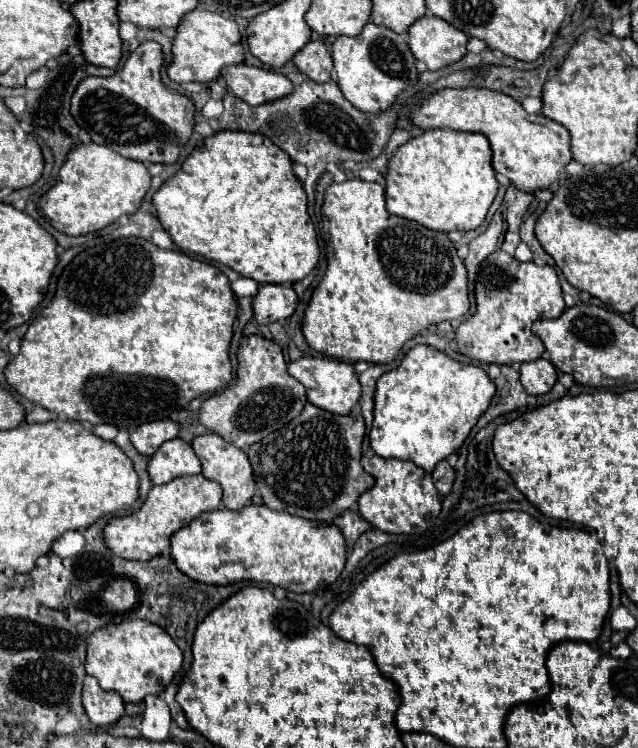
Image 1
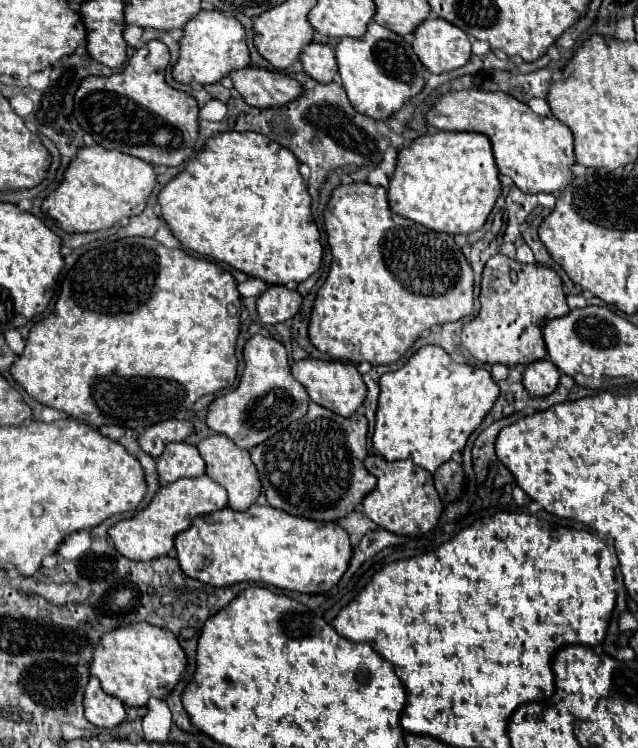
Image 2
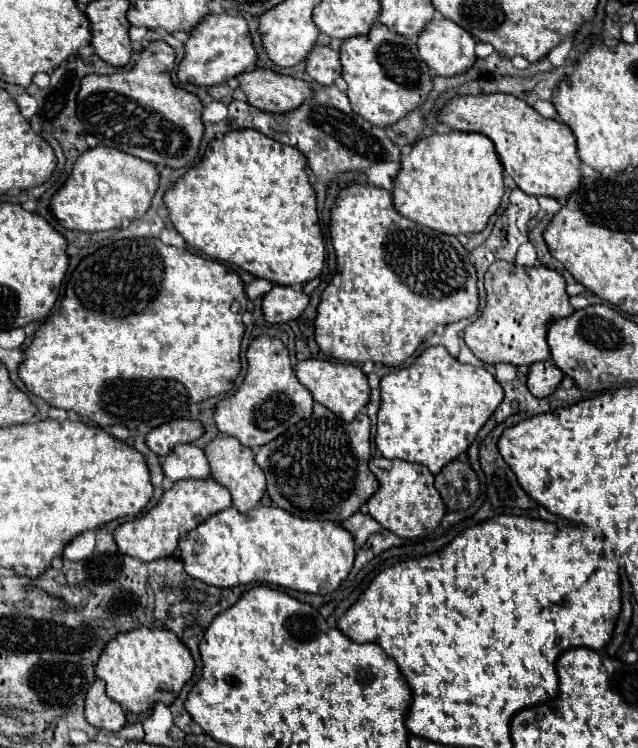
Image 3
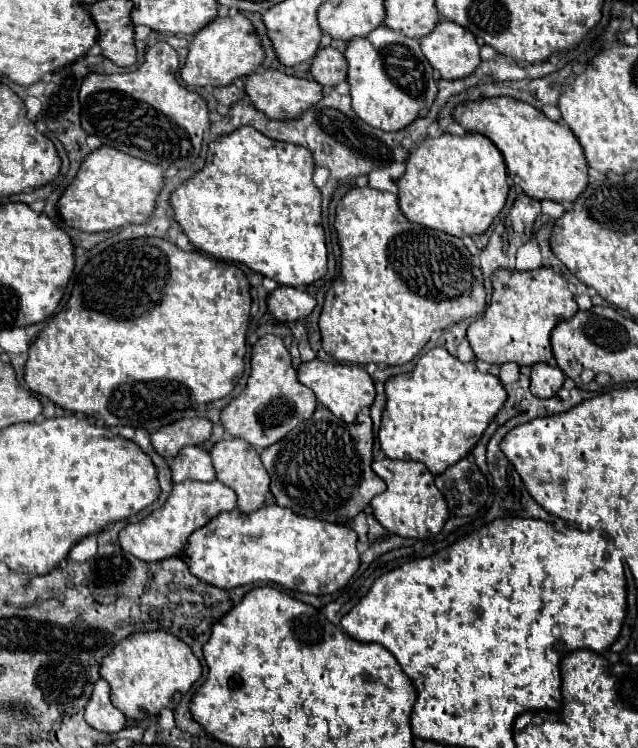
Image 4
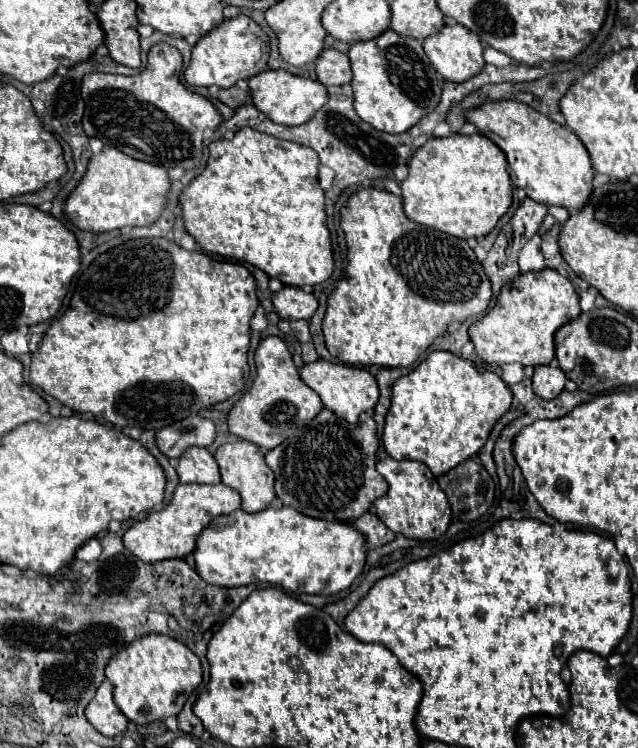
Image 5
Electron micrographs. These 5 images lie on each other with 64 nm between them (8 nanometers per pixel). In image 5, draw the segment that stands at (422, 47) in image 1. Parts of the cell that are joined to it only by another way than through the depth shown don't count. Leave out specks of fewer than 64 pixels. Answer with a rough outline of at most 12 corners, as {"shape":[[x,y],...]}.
{"shape":[[460,24],[428,36],[424,52],[448,82],[486,64],[480,38]]}

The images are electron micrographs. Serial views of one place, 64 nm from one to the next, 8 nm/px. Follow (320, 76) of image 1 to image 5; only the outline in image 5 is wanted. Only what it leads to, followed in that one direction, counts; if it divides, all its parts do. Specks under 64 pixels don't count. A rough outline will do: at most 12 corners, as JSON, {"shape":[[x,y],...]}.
{"shape":[[324,50],[316,74],[324,86],[350,84],[348,54]]}

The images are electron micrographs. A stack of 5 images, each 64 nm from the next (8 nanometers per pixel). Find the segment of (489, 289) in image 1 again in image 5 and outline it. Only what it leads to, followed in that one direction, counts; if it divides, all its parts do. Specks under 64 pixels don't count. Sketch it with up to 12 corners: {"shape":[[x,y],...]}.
{"shape":[[556,270],[520,274],[468,330],[486,364],[540,366],[580,316]]}

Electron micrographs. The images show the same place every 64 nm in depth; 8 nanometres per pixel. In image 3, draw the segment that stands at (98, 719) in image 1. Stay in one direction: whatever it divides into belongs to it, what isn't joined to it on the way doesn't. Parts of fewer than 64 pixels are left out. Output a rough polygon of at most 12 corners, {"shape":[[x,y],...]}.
{"shape":[[96,678],[86,696],[86,720],[108,732],[126,724],[126,712]]}

